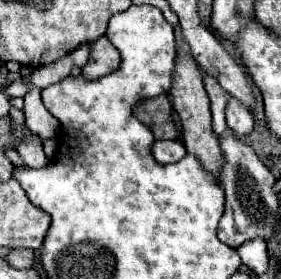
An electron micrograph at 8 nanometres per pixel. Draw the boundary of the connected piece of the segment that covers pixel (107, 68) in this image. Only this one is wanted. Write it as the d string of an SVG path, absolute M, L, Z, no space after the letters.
M102 36L100 40L94 40L92 54L94 56L82 68L84 80L98 80L100 76L106 76L106 74L112 74L118 70L120 52L112 46L112 42L106 36Z

